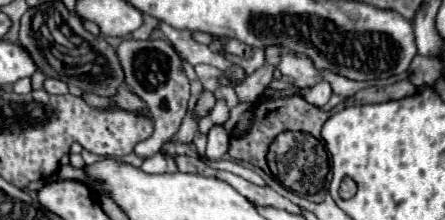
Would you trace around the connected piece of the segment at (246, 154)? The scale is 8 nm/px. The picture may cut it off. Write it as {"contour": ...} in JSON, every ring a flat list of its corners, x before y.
{"contour":[[278,97,278,99,260,99,254,107,254,115,250,121,250,131,246,135,232,135,228,155,238,161,252,163,256,167,266,167,266,147,274,141,274,135,290,129,290,131,310,131,312,135,318,135,322,131,324,121,328,119,328,113,322,109,310,105,302,97]]}

